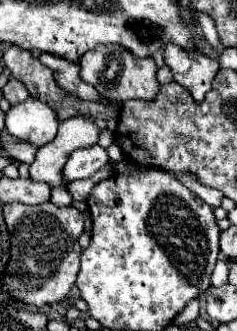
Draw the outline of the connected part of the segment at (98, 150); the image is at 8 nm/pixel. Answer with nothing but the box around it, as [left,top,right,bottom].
[63,144,109,182]

